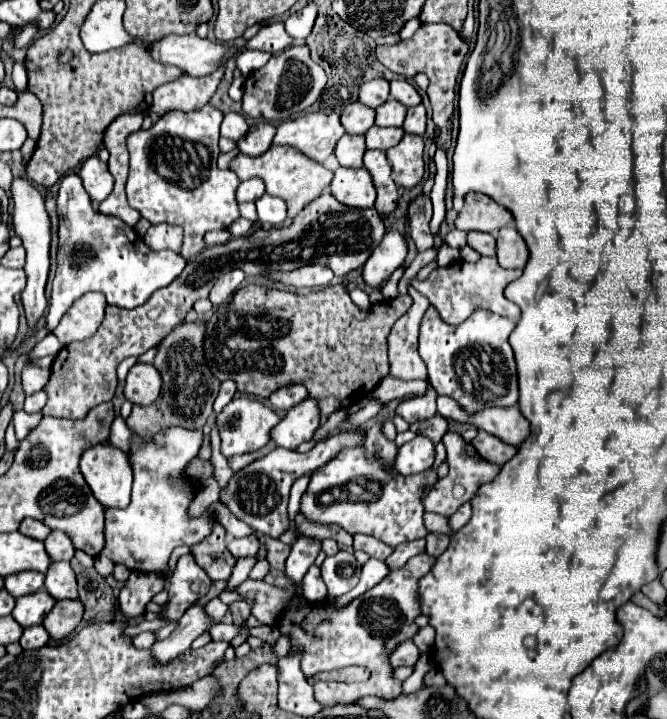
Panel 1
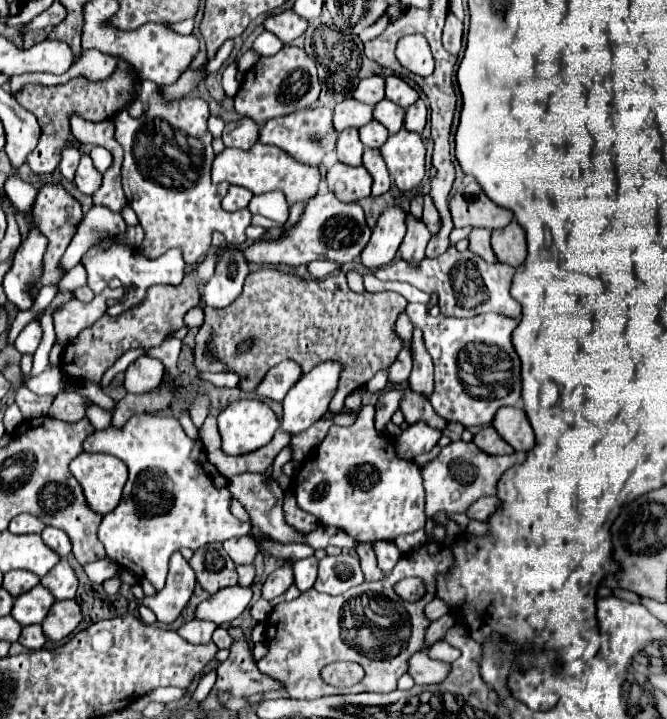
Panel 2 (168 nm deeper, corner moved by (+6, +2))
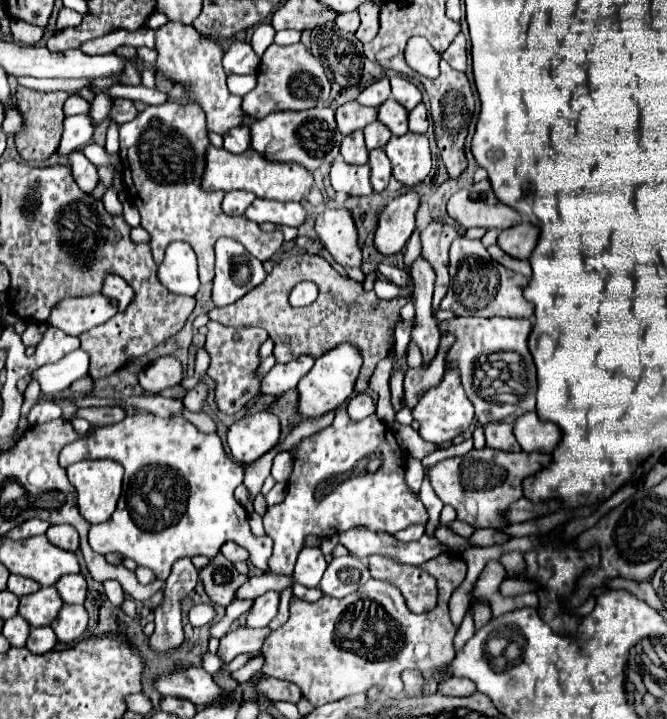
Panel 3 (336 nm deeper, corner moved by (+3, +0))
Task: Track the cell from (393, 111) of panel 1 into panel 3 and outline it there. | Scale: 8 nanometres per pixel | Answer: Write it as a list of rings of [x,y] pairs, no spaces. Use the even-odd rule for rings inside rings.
[[[393,98],[379,106],[379,122],[383,122],[391,134],[403,136],[407,132],[407,110]]]

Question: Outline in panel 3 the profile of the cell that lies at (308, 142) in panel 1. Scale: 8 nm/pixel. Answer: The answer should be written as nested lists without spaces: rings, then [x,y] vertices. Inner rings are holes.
[[[311,108],[303,112],[273,112],[263,120],[255,120],[251,126],[251,148],[263,154],[271,162],[295,162],[309,172],[321,164],[333,162],[339,152],[343,134],[337,130],[335,112],[331,108]]]

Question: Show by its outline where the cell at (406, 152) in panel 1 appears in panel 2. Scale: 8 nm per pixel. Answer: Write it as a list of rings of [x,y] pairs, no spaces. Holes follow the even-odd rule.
[[[400,130],[394,136],[388,138],[388,142],[380,148],[384,162],[388,166],[388,172],[394,180],[394,184],[400,190],[412,190],[416,188],[424,174],[424,144],[420,134],[416,132],[408,132],[408,130]]]

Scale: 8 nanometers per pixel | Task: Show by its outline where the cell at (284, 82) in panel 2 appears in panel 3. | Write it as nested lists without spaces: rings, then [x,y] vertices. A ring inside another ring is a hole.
[[[301,42],[293,46],[277,46],[271,44],[261,56],[261,64],[257,70],[257,88],[243,96],[243,110],[251,118],[265,118],[271,112],[279,110],[307,110],[325,102],[329,98],[331,84],[321,66],[319,58],[315,58]]]

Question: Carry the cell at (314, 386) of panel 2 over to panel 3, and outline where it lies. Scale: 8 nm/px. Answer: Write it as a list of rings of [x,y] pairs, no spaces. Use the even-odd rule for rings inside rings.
[[[347,342],[335,346],[327,354],[319,356],[315,366],[311,368],[311,372],[307,372],[297,386],[297,390],[299,390],[299,414],[305,418],[317,418],[317,416],[341,406],[353,394],[353,386],[355,386],[355,380],[359,376],[361,364],[363,364],[361,352],[353,344],[347,344]]]

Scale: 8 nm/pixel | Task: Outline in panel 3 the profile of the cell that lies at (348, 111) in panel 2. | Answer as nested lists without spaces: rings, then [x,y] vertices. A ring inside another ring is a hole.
[[[347,102],[347,104],[337,108],[335,118],[337,118],[339,132],[343,136],[347,136],[347,134],[351,134],[355,130],[363,130],[367,124],[375,122],[377,120],[377,110],[361,106],[359,102]]]

